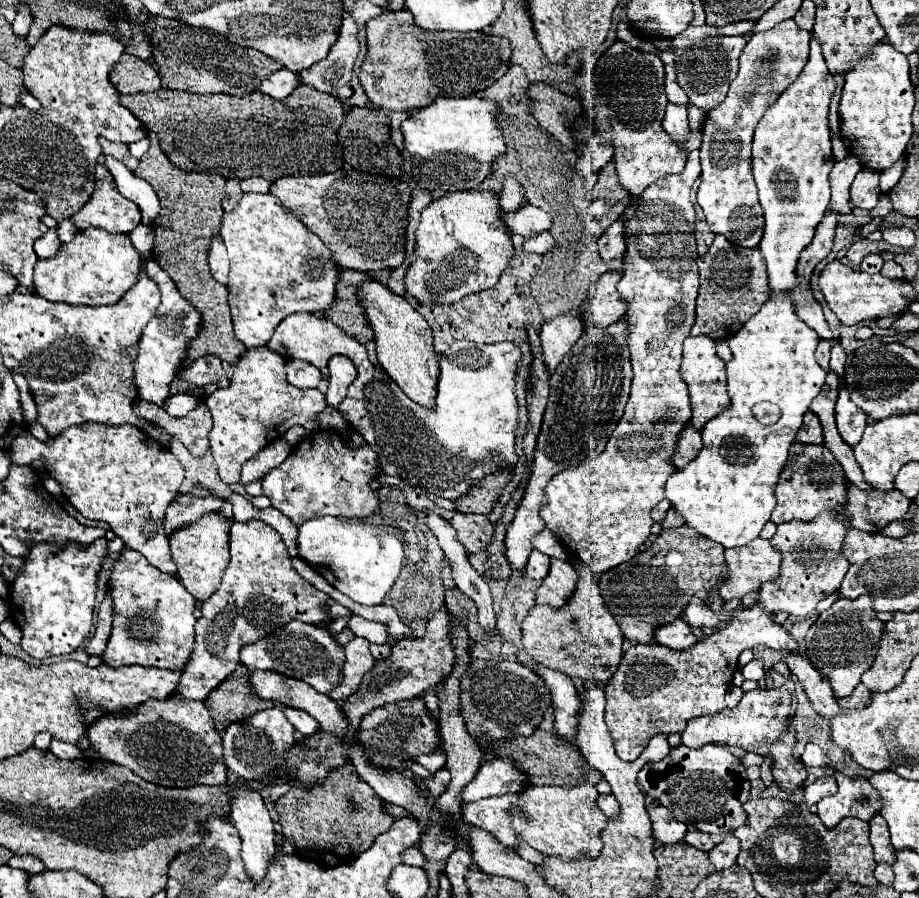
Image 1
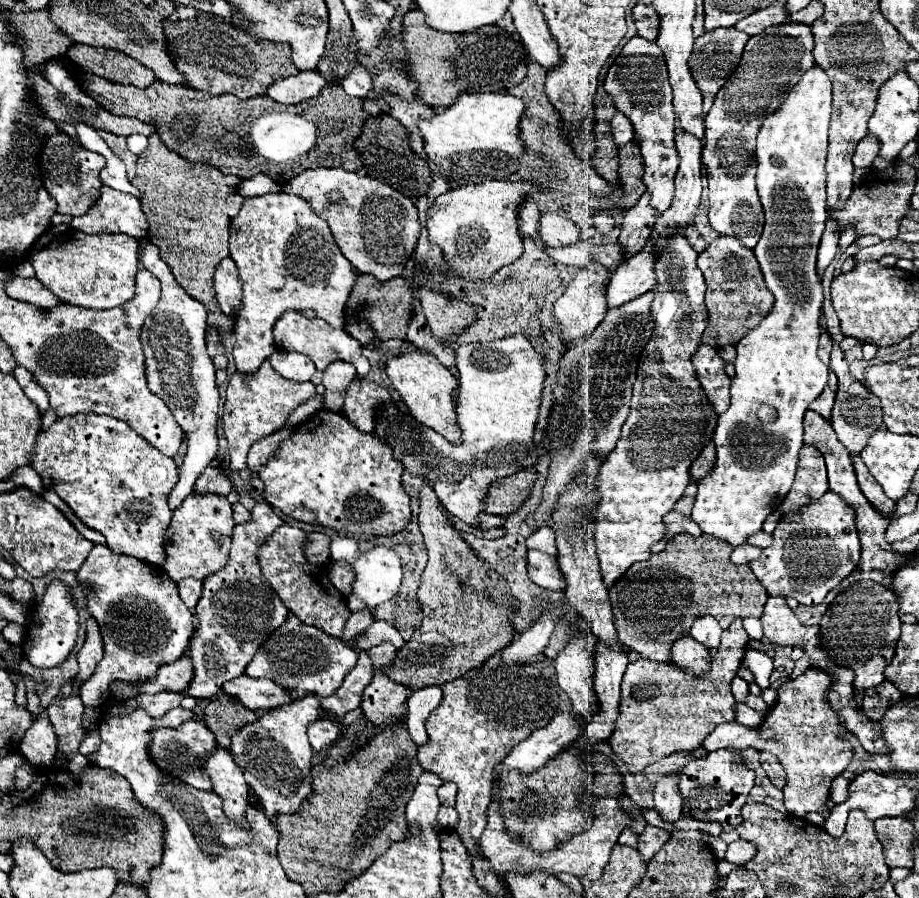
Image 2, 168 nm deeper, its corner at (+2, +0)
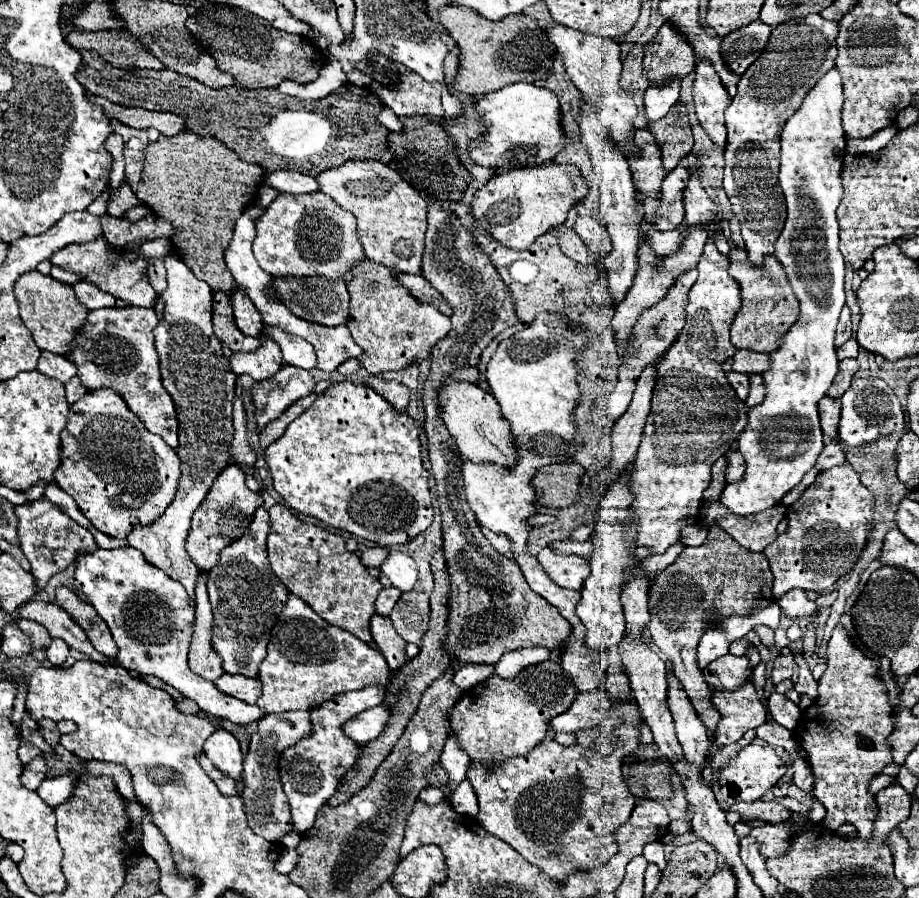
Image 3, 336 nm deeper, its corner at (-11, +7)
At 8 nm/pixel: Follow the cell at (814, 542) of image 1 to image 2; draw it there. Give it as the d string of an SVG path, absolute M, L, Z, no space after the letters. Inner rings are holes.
M829 489L825 497L819 497L819 501L809 501L803 505L803 509L784 515L773 533L773 545L763 549L761 557L751 561L749 567L771 597L795 597L801 605L819 605L825 595L857 567L859 557L861 545L855 527L855 509L851 509L837 493Z

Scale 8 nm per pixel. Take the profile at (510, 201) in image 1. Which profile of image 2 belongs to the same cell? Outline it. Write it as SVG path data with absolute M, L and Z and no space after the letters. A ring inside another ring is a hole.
M523 201L523 205L519 207L519 227L525 237L531 237L539 247L545 247L545 243L539 237L539 217L541 217L541 211L537 203Z

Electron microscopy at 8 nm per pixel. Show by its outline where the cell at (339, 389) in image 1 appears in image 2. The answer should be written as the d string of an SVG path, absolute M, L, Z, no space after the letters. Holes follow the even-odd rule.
M335 361L325 369L325 375L323 375L325 405L323 405L323 409L333 409L333 411L343 409L345 391L349 387L349 383L355 379L355 375L357 375L355 367L345 361Z

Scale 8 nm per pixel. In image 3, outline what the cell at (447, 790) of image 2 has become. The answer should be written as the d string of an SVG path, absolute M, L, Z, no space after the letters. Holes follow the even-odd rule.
M462 780L460 786L450 794L450 802L456 812L464 816L476 816L478 814L478 800L472 784L468 780Z

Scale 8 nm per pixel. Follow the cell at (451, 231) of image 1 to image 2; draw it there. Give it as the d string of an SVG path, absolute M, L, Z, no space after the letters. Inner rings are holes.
M483 181L479 185L465 185L451 189L435 199L427 213L429 241L443 249L445 259L463 271L469 281L487 279L503 265L521 257L523 237L519 233L519 201L543 191L535 183L525 181Z

